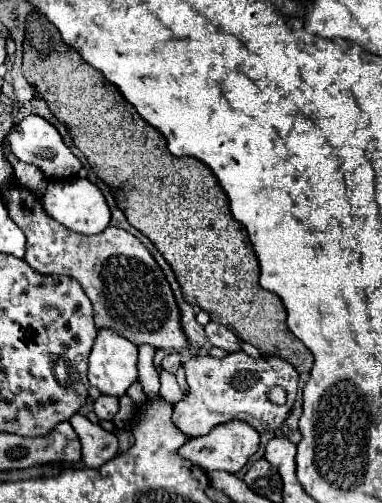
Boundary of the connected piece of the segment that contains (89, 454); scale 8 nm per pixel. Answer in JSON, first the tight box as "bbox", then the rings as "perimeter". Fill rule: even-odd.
{"bbox":[69,413,119,467],"perimeter":[[[75,413],[69,423],[73,425],[73,429],[77,431],[81,445],[83,445],[83,463],[87,467],[101,467],[107,461],[111,461],[113,457],[119,455],[117,449],[117,437],[115,433],[105,431],[101,425],[91,423],[87,417],[83,417],[81,413]]]}

